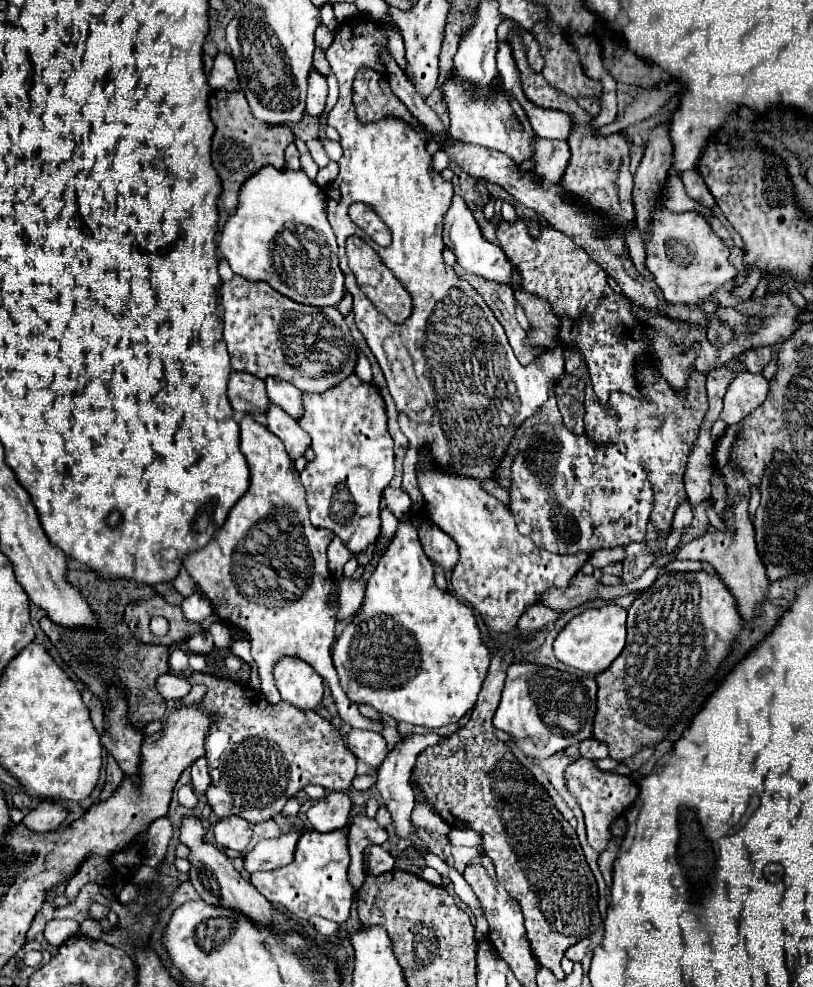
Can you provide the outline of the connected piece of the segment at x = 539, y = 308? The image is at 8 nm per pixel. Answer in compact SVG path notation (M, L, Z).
M515 290L515 298L517 302L523 306L525 310L525 316L531 324L531 334L527 336L529 344L533 348L549 348L549 346L559 346L557 342L557 328L559 328L559 320L555 318L551 306L537 298L537 296L531 296L523 290Z

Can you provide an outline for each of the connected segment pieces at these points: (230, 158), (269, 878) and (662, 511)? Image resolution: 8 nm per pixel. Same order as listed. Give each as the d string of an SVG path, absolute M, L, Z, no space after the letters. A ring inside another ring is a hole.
M241 90L211 92L209 110L211 110L211 120L217 126L217 130L213 134L211 154L213 154L213 166L219 174L221 186L223 186L221 204L227 212L231 212L237 206L237 192L239 192L241 184L249 176L253 176L261 166L271 164L271 166L277 166L279 170L285 168L283 166L283 150L287 144L291 144L295 140L295 134L285 124L265 124L265 122L257 120L251 114L249 104L247 104L245 96L241 94Z
M305 832L301 834L291 864L273 872L255 872L251 884L273 904L281 904L299 920L309 920L311 916L321 916L343 924L349 918L353 886L347 878L349 850L347 836L339 832Z
M573 348L565 350L565 372L585 382L585 434L589 436L591 442L597 442L597 444L623 442L627 448L628 458L640 460L653 486L655 504L651 510L651 524L659 532L669 534L677 506L687 502L683 476L685 476L689 454L693 452L695 440L699 436L699 428L709 408L707 390L705 390L705 374L695 370L687 384L687 396L681 396L665 382L665 378L661 378L661 374L651 364L641 364L637 378L643 386L645 400L641 402L637 398L631 398L629 394L611 392L609 406L601 406L593 392L587 366L581 354Z

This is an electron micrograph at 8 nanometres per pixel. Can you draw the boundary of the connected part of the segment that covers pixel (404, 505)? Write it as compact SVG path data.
M387 486L387 488L383 490L383 500L385 500L387 508L389 508L399 520L407 518L409 508L411 508L411 500L409 500L409 496L407 496L401 488L391 488L391 486Z

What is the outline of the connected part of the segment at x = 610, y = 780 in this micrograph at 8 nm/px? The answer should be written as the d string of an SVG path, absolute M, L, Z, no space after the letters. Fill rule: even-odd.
M577 758L565 768L565 784L567 790L573 794L577 804L581 806L585 814L585 826L587 826L587 838L591 848L601 854L607 846L607 842L613 838L611 834L611 824L621 812L627 812L633 802L639 796L639 786L631 776L623 776L617 772L603 772L593 760L587 758Z

